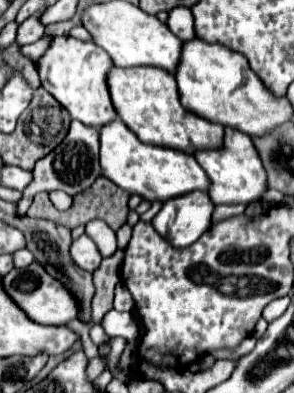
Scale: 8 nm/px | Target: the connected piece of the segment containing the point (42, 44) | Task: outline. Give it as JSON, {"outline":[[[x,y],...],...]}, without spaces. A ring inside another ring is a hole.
{"outline":[[[44,36],[42,40],[38,40],[38,42],[30,44],[30,46],[24,46],[22,52],[24,52],[24,54],[30,54],[30,59],[36,62],[36,58],[42,56],[42,50],[48,46],[48,42],[50,42],[50,36]]]}

